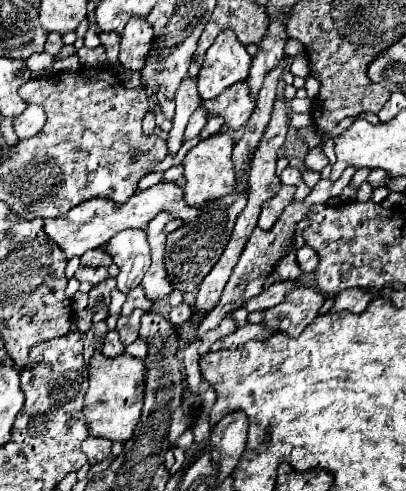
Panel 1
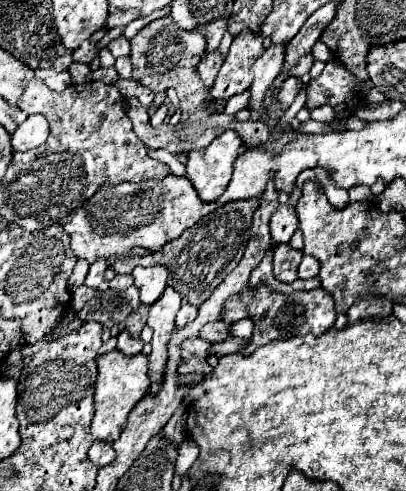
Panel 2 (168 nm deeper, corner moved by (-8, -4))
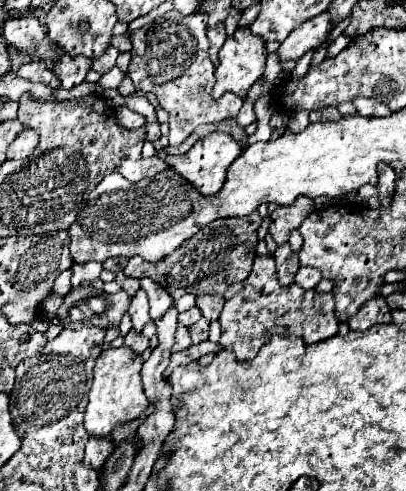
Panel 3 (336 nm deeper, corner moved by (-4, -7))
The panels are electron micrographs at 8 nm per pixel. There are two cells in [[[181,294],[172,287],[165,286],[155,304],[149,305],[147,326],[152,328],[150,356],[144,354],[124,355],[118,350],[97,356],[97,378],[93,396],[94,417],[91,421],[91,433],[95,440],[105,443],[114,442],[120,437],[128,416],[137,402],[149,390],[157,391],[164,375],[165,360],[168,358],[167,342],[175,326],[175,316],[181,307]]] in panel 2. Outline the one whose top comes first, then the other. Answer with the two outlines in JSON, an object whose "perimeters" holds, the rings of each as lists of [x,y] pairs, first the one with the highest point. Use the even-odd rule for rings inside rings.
{"perimeters":[[[[165,286],[155,304],[149,305],[147,326],[152,328],[152,351],[148,356],[148,374],[151,380],[151,391],[159,390],[164,375],[165,360],[168,358],[167,342],[175,326],[175,316],[181,307],[181,294],[172,287]]],[[[112,350],[97,356],[97,378],[93,396],[94,417],[91,421],[93,439],[111,443],[120,437],[130,411],[152,387],[148,364],[147,356],[141,353],[127,356],[118,350]]]]}

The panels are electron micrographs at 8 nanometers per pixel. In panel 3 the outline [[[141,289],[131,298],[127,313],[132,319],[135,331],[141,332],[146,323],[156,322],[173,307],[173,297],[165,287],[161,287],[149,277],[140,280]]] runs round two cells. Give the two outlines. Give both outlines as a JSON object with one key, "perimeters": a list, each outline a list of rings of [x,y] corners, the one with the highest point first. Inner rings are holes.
{"perimeters":[[[[149,277],[140,280],[141,289],[144,289],[150,307],[150,318],[156,322],[167,314],[167,311],[173,307],[173,297],[170,296],[169,291],[165,287],[161,287]]],[[[139,289],[134,298],[131,298],[127,313],[132,319],[132,325],[135,331],[141,332],[146,323],[150,322],[149,299],[144,289]]]]}

